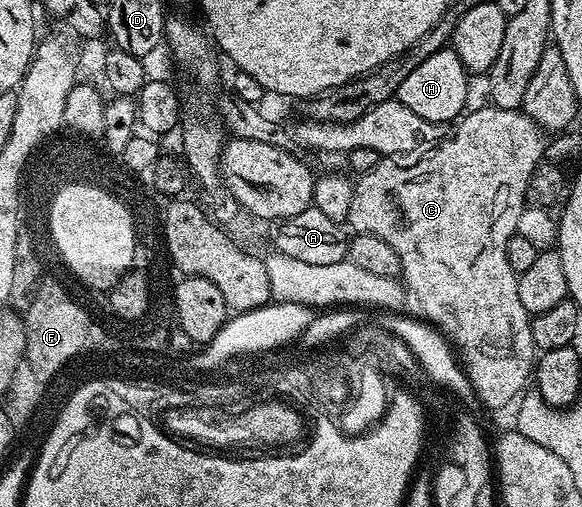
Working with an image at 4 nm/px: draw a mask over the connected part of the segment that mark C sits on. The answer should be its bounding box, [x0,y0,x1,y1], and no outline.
[347,105,548,411]

